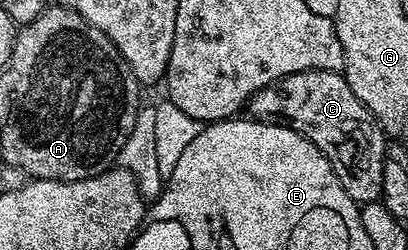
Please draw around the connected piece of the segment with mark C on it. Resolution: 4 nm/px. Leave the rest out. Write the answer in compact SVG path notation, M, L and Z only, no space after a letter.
M309 68L306 72L283 76L276 86L261 88L250 97L248 112L251 117L260 120L285 122L289 127L299 129L307 140L326 153L335 172L346 179L346 193L359 205L381 197L382 175L388 159L388 136L376 123L369 107L356 98L341 71Z

